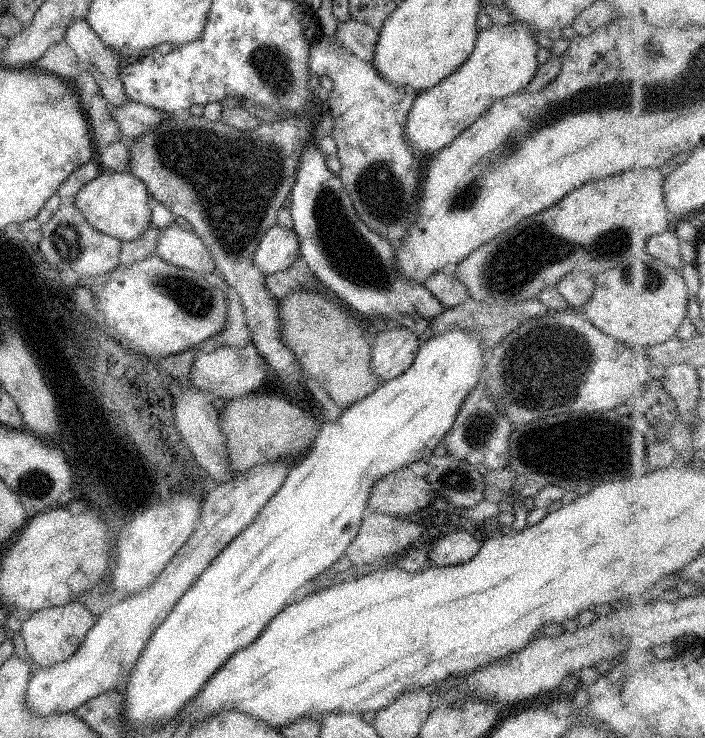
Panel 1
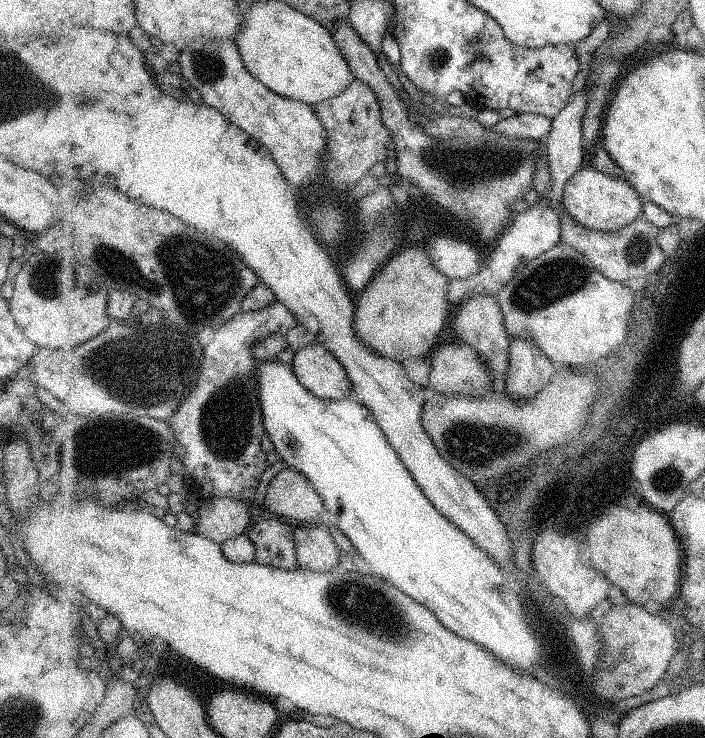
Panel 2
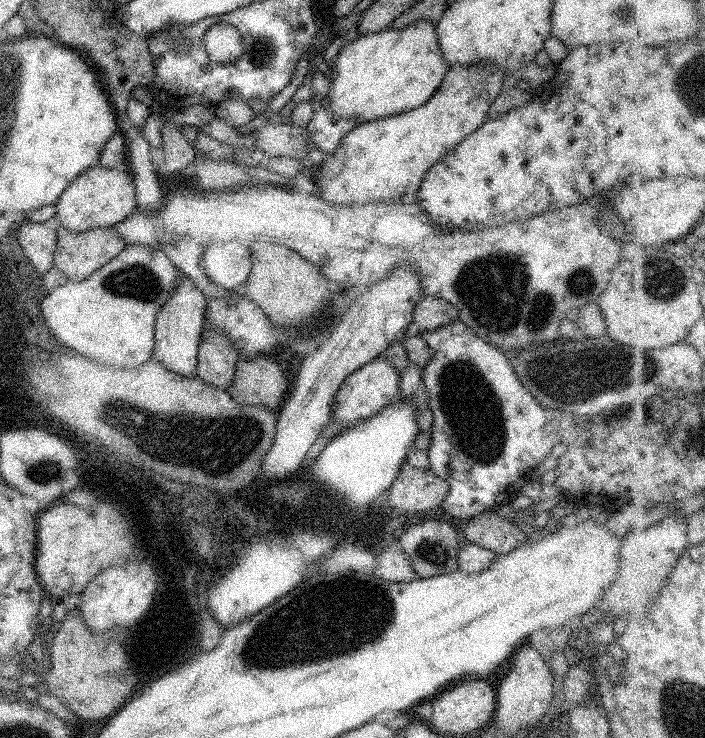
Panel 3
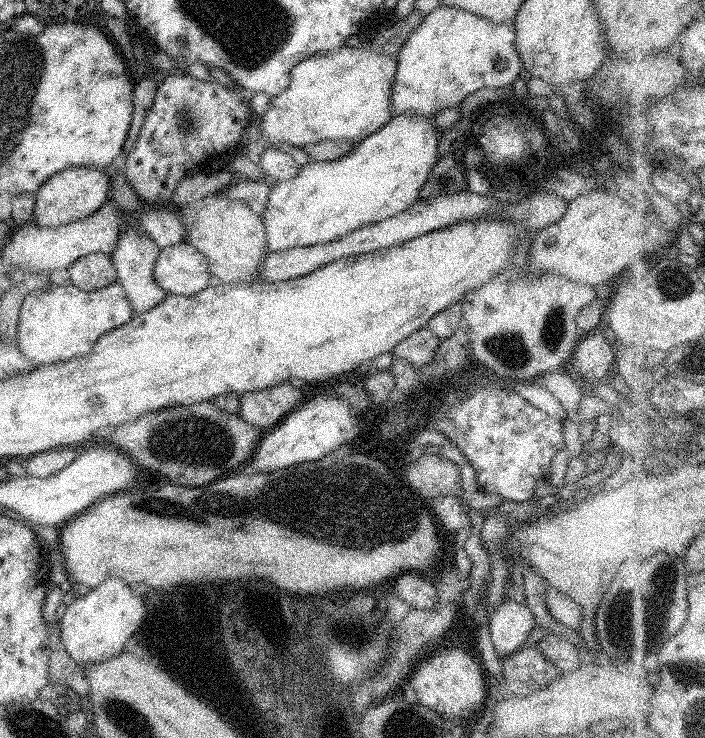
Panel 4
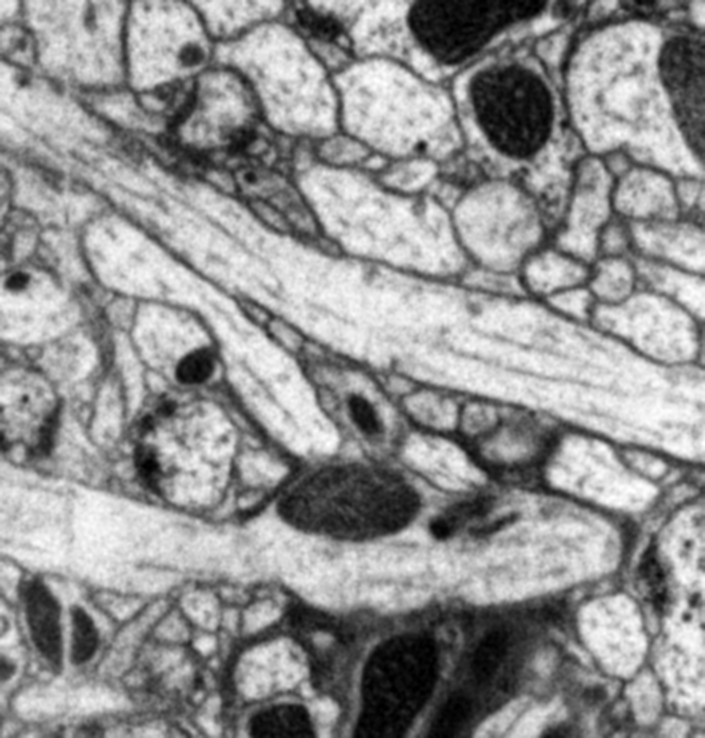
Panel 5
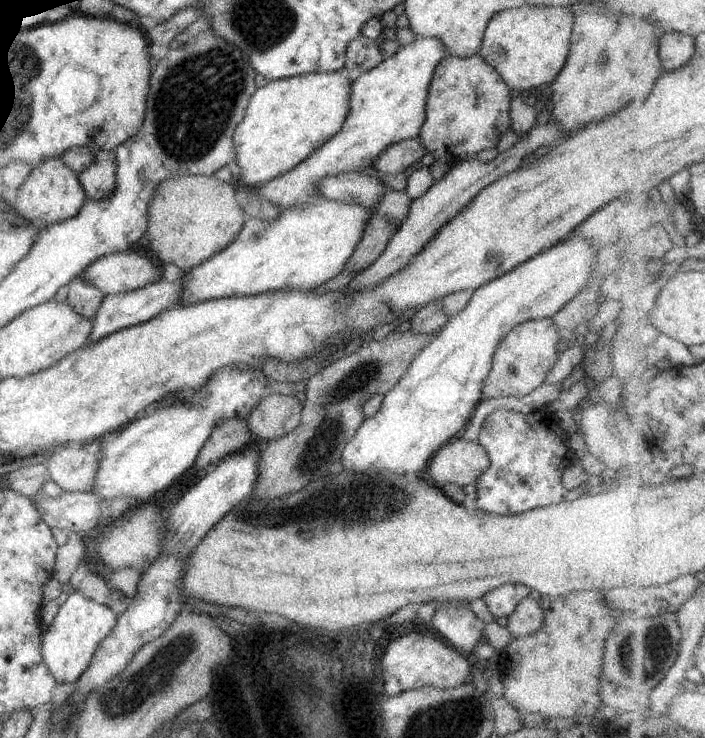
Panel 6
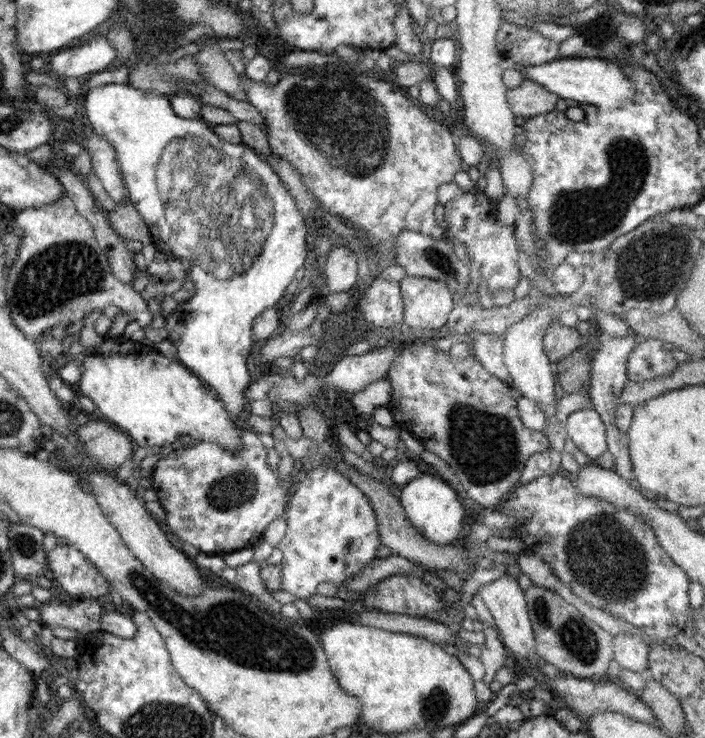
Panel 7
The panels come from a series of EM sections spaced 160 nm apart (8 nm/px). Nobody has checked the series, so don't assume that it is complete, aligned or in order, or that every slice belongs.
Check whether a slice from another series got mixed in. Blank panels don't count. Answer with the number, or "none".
7

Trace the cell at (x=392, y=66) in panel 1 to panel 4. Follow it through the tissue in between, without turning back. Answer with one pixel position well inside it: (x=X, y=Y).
(x=342, y=95)

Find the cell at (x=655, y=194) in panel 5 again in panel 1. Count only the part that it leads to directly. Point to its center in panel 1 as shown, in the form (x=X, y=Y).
(x=117, y=204)

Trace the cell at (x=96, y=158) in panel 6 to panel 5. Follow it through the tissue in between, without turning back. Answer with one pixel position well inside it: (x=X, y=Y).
(x=579, y=236)

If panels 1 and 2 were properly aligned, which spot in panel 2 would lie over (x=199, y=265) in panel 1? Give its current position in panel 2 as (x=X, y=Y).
(x=505, y=265)

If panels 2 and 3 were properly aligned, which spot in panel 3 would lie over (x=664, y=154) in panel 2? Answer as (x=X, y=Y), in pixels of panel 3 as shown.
(x=40, y=154)

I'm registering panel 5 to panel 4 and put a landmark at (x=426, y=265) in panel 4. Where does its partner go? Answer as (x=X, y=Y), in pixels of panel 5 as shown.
(x=278, y=265)

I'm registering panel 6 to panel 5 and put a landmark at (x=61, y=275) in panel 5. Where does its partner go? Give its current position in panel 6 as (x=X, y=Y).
(x=643, y=275)

